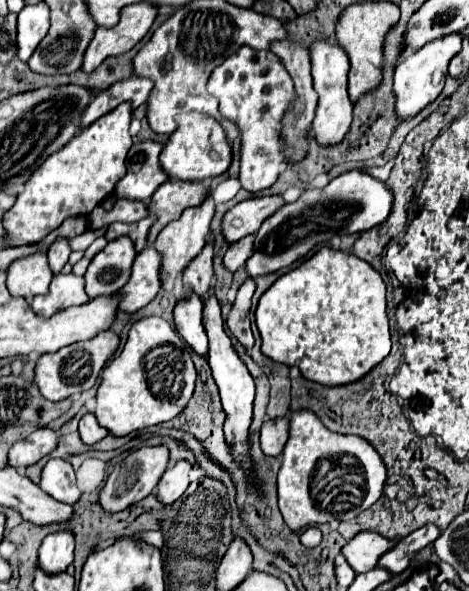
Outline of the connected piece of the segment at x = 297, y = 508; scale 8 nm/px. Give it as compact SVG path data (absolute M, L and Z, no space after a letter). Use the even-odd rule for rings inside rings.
M309 410L291 413L289 441L281 453L279 509L293 533L331 519L341 521L347 513L349 519L357 517L381 497L385 485L383 459L365 439L329 431L321 422L312 428L312 419L319 417Z

